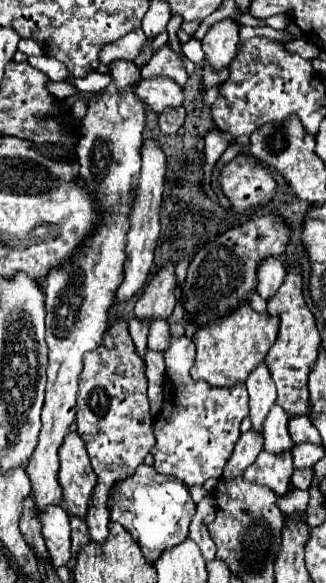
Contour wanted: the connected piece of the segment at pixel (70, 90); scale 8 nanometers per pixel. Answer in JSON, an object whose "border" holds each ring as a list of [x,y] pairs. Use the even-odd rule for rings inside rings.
{"border":[[[48,81],[46,87],[48,87],[48,91],[50,91],[52,95],[56,95],[58,99],[66,99],[66,97],[78,93],[76,87],[74,87],[72,83],[68,83],[68,81]]]}

